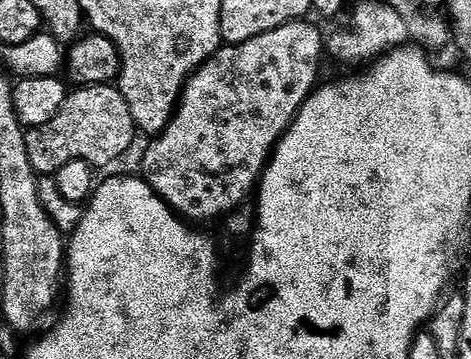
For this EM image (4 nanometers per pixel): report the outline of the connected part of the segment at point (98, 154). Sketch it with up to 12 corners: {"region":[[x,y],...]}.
{"region":[[119,87],[69,91],[26,135],[32,169],[103,170],[138,137]]}

